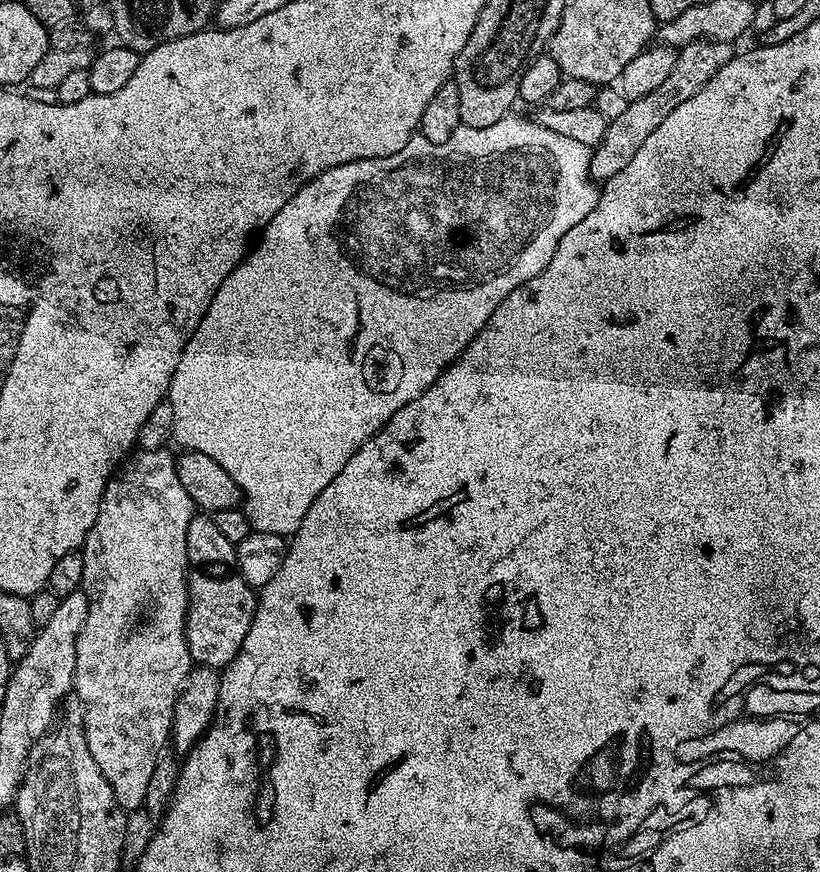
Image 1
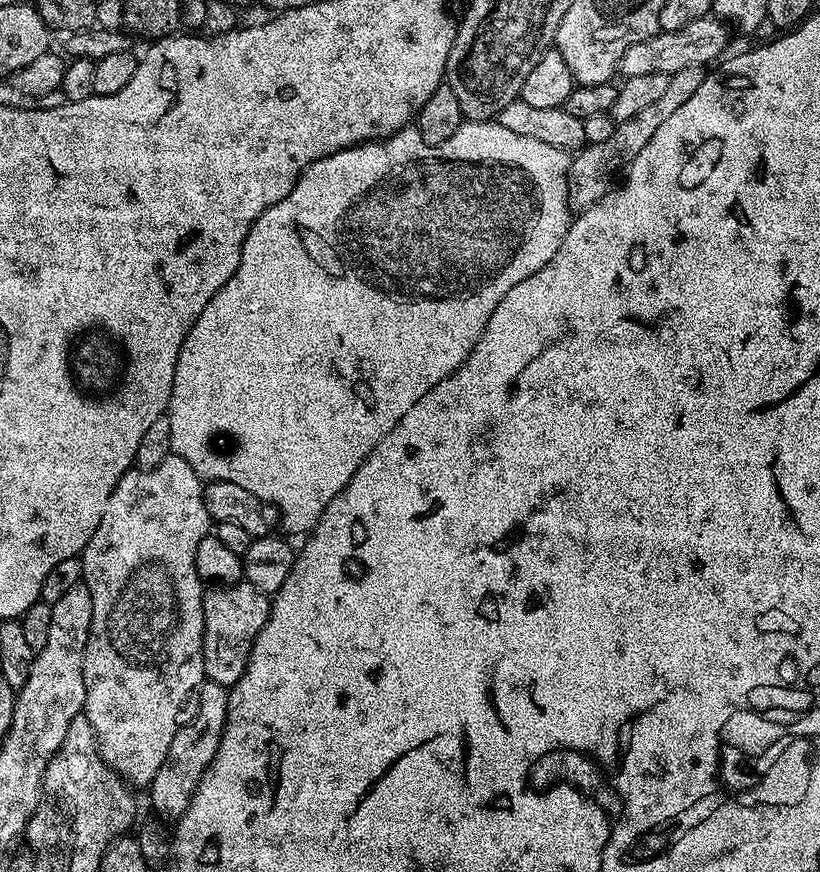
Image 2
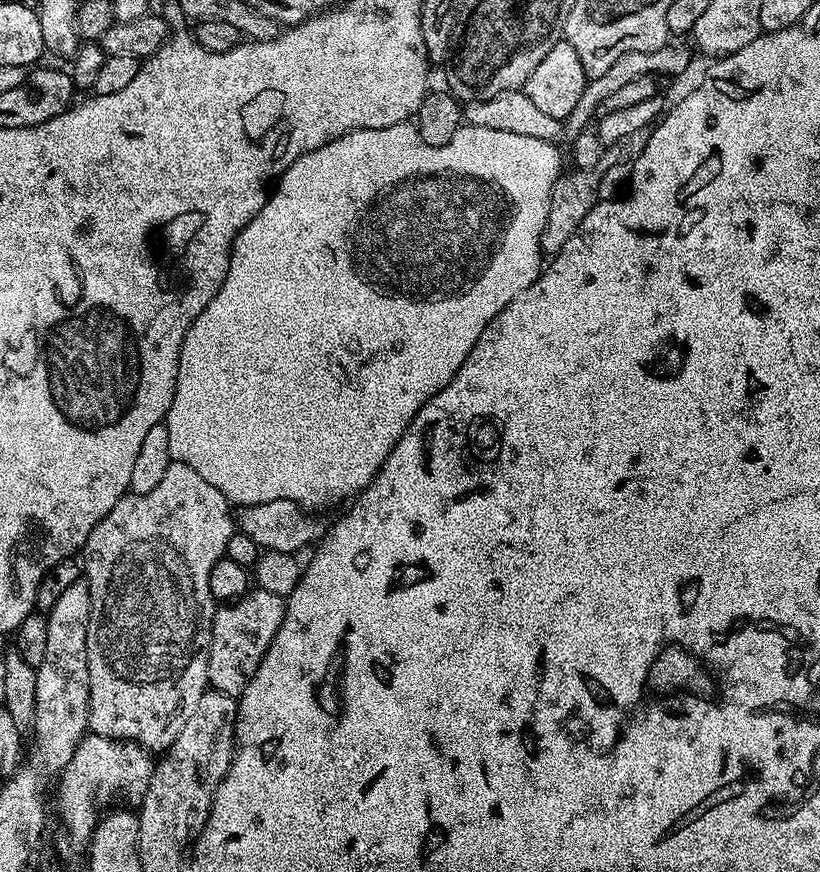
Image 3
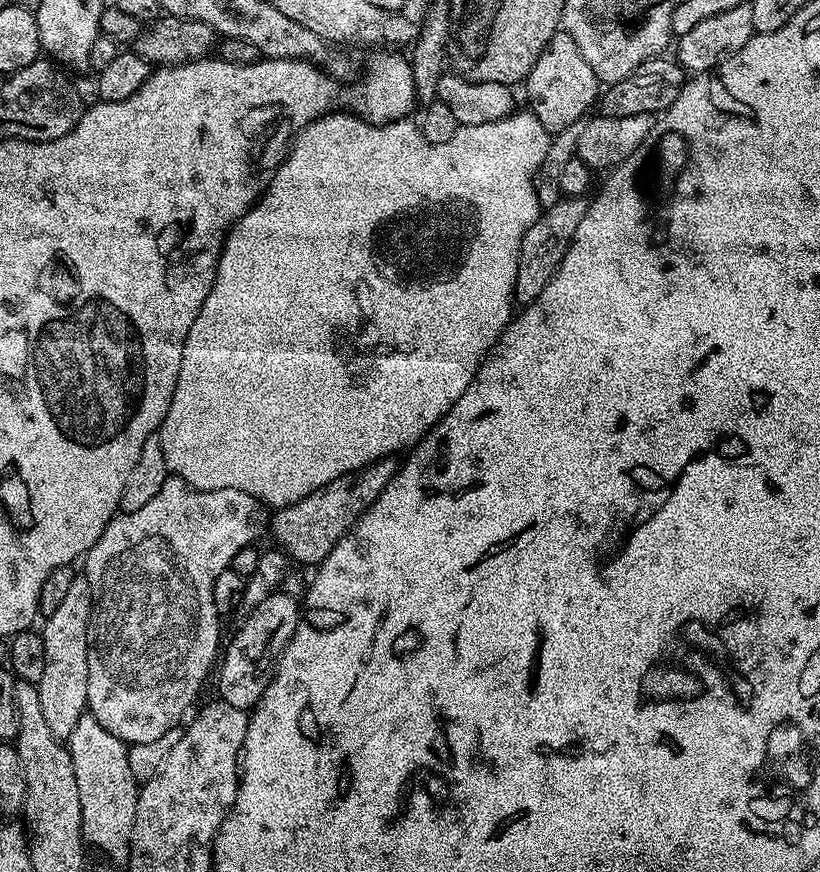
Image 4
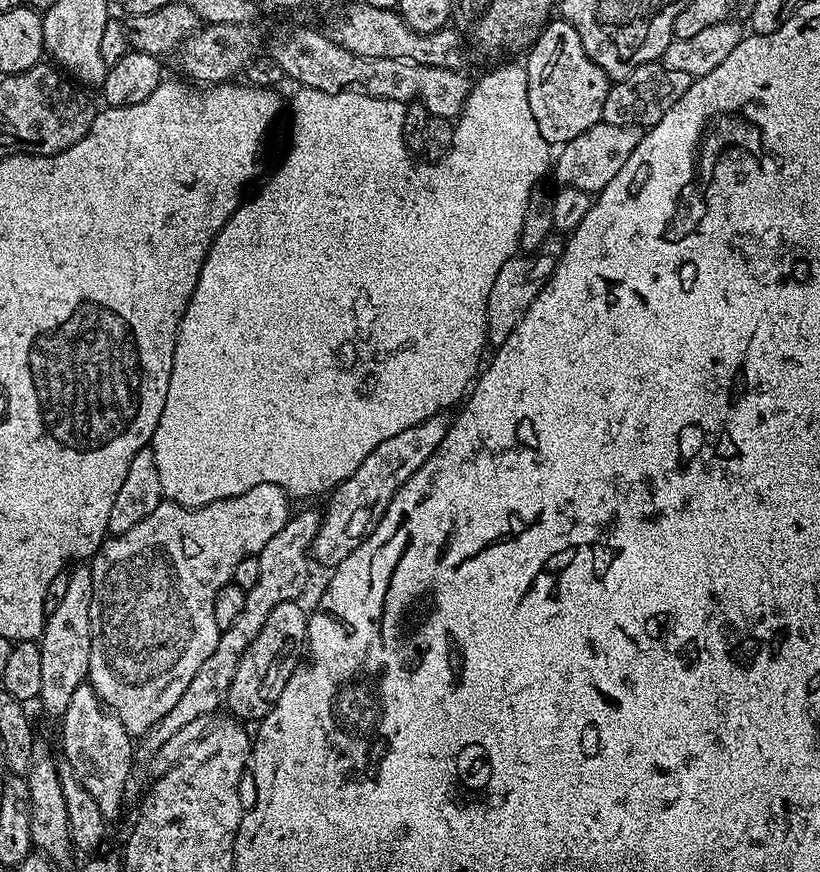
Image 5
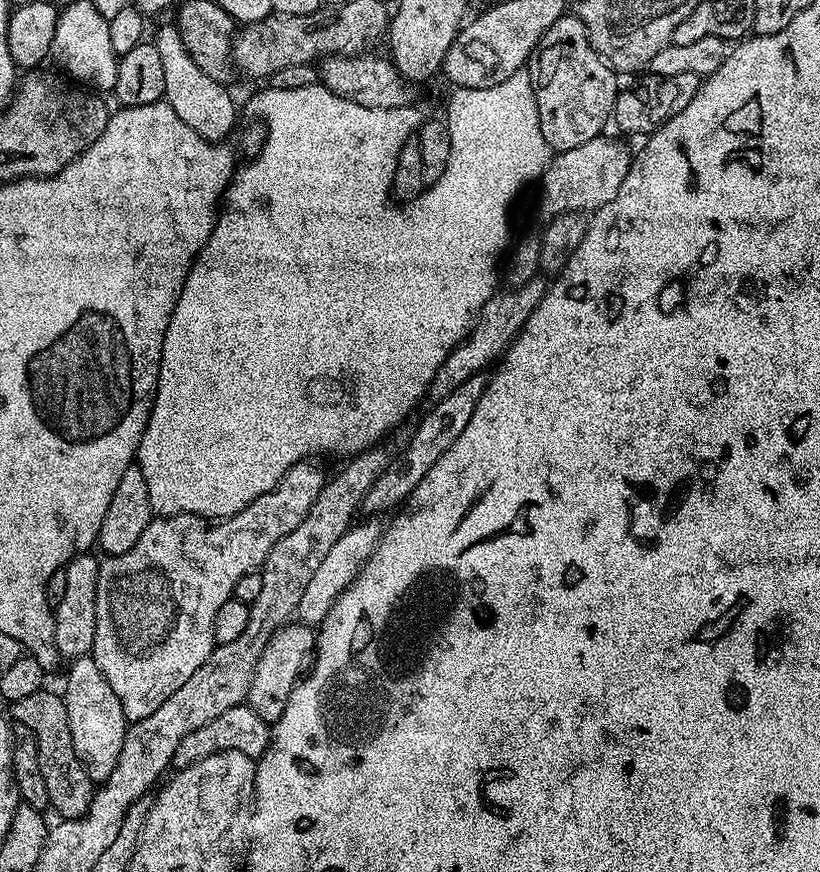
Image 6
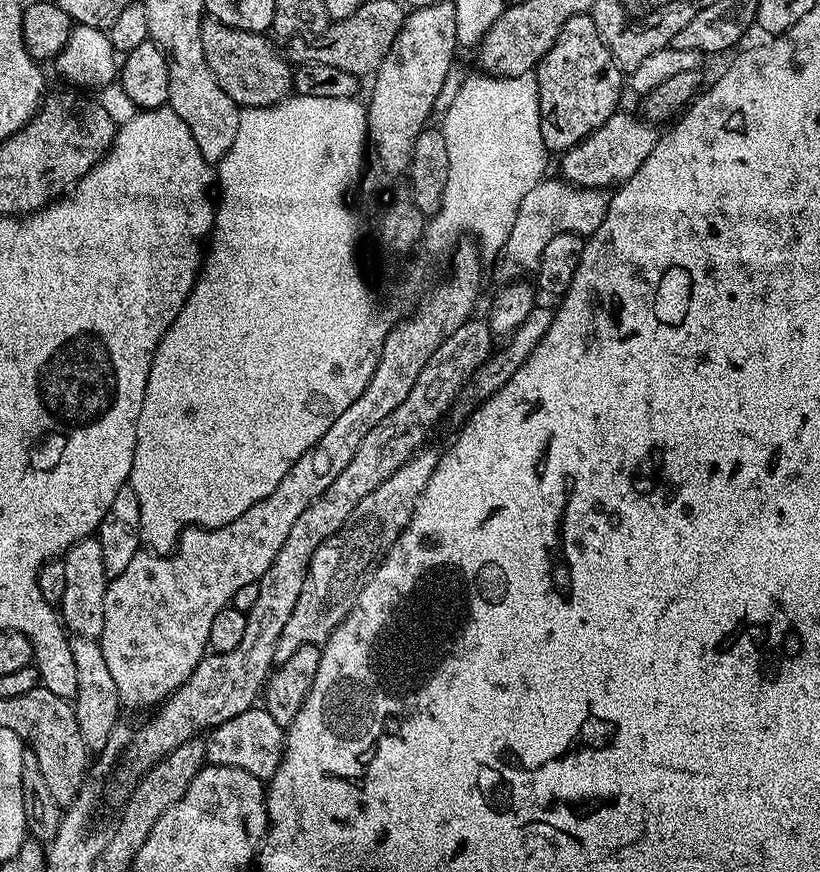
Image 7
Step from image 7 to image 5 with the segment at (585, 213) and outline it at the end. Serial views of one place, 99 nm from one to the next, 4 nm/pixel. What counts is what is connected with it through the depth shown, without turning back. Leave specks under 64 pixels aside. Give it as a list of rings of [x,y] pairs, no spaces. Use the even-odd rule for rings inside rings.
[[[603,122],[590,126],[586,134],[578,134],[568,144],[560,148],[561,152],[554,156],[554,176],[556,172],[556,184],[566,188],[577,188],[589,194],[595,194],[603,190],[626,166],[626,158],[634,154],[634,146],[638,146],[642,132],[634,126],[610,126]]]

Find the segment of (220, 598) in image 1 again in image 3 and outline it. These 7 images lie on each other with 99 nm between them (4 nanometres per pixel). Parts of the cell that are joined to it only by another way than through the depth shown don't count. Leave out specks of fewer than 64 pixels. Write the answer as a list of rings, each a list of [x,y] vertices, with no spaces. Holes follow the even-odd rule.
[[[253,587],[239,600],[219,605],[212,619],[212,645],[208,659],[208,683],[211,691],[239,698],[250,678],[258,670],[278,626],[282,626],[285,597]]]

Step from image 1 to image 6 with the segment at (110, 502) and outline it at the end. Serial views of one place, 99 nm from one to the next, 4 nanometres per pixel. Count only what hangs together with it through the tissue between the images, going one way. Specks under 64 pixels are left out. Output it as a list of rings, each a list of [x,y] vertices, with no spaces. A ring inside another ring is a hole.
[[[311,459],[299,460],[269,492],[254,498],[254,502],[250,502],[238,514],[217,519],[215,522],[189,512],[183,512],[177,516],[154,518],[148,523],[146,530],[142,530],[142,538],[138,538],[138,542],[134,542],[134,546],[130,546],[126,554],[100,560],[96,587],[96,625],[90,654],[98,662],[98,670],[102,670],[102,674],[106,676],[106,682],[110,682],[110,690],[118,694],[118,702],[122,702],[124,716],[129,722],[154,714],[154,710],[158,710],[158,706],[162,706],[162,702],[166,702],[166,698],[170,698],[170,694],[174,694],[174,690],[178,690],[178,686],[182,686],[182,682],[186,682],[186,678],[190,678],[190,674],[194,674],[194,670],[198,670],[198,666],[202,666],[202,662],[210,658],[213,648],[217,645],[214,638],[214,614],[218,614],[218,606],[222,606],[222,602],[233,599],[232,591],[234,586],[238,586],[238,578],[242,578],[242,574],[250,574],[263,568],[264,560],[274,545],[282,538],[286,538],[286,534],[290,534],[290,530],[294,530],[298,522],[306,518],[306,514],[310,514],[310,506],[314,506],[314,498],[318,498],[318,494],[324,488],[325,479],[326,473],[316,465],[316,462]]]

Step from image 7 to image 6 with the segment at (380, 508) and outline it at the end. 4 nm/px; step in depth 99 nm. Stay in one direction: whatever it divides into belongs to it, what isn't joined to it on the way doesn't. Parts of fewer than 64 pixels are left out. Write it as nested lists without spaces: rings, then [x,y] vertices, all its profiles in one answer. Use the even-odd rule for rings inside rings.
[[[361,519],[359,522],[353,523],[352,527],[346,530],[346,534],[342,534],[342,538],[338,538],[338,542],[334,542],[334,546],[330,546],[326,558],[322,558],[318,570],[314,570],[310,583],[306,585],[306,590],[302,590],[302,602],[298,602],[296,607],[299,623],[313,626],[321,624],[326,618],[326,614],[334,606],[334,602],[356,580],[356,576],[367,564],[374,549],[380,545],[382,524],[376,521],[379,519],[364,519],[368,520],[362,521],[363,519]]]

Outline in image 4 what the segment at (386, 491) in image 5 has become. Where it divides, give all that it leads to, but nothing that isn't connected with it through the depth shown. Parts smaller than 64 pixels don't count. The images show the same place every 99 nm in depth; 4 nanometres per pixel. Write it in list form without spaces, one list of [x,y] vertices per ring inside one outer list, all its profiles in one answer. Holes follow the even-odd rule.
[[[392,458],[375,460],[358,472],[334,478],[334,482],[314,490],[309,496],[303,496],[297,504],[275,509],[273,516],[276,517],[273,520],[271,517],[270,532],[272,528],[273,538],[281,544],[277,545],[295,563],[297,560],[300,564],[319,566],[328,557],[330,550],[334,550],[336,543],[352,529],[356,519],[374,503],[378,494],[382,494],[396,473],[398,464],[394,461]]]

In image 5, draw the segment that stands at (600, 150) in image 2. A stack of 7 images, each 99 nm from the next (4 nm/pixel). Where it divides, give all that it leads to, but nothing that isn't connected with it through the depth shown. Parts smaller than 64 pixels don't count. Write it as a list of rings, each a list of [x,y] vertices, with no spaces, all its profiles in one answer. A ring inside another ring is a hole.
[[[550,238],[540,247],[539,252],[514,255],[508,259],[506,266],[502,266],[502,270],[498,270],[494,278],[494,286],[490,289],[486,310],[489,345],[499,346],[502,342],[506,342],[506,338],[510,338],[510,334],[514,334],[514,326],[522,322],[526,310],[530,310],[530,302],[538,298],[538,294],[544,288],[544,283],[552,277],[552,271],[556,268],[561,251],[561,241]]]

